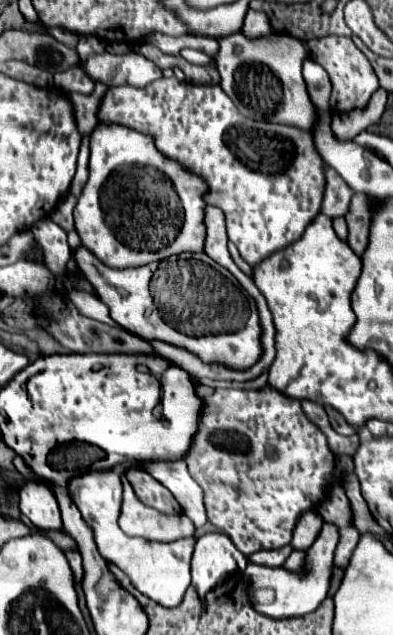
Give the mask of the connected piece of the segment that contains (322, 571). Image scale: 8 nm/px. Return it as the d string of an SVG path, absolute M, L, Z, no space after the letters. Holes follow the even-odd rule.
M323 523L323 529L317 537L317 541L307 549L303 567L297 571L289 571L285 567L263 567L249 563L245 569L245 575L249 575L251 581L251 603L257 607L257 611L281 619L281 617L293 617L293 615L305 615L315 611L315 607L327 597L331 573L333 573L333 557L339 542L339 531L331 523ZM263 589L263 593L261 593Z

